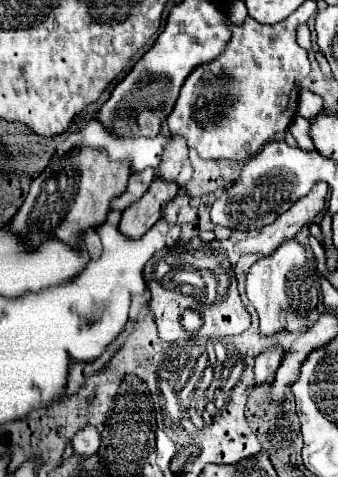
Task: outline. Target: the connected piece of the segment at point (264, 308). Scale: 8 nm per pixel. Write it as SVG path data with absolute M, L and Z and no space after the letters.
M297 240L283 242L273 254L259 258L247 274L247 298L255 306L261 320L261 334L271 336L279 330L301 332L307 314L317 306L317 276L315 266L309 262L305 246Z

